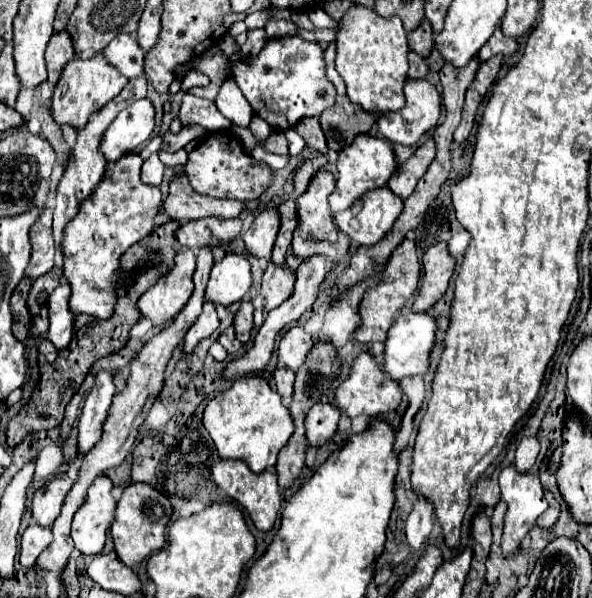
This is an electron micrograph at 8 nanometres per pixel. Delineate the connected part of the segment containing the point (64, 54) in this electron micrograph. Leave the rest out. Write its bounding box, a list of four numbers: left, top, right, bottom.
[45,31,75,87]

